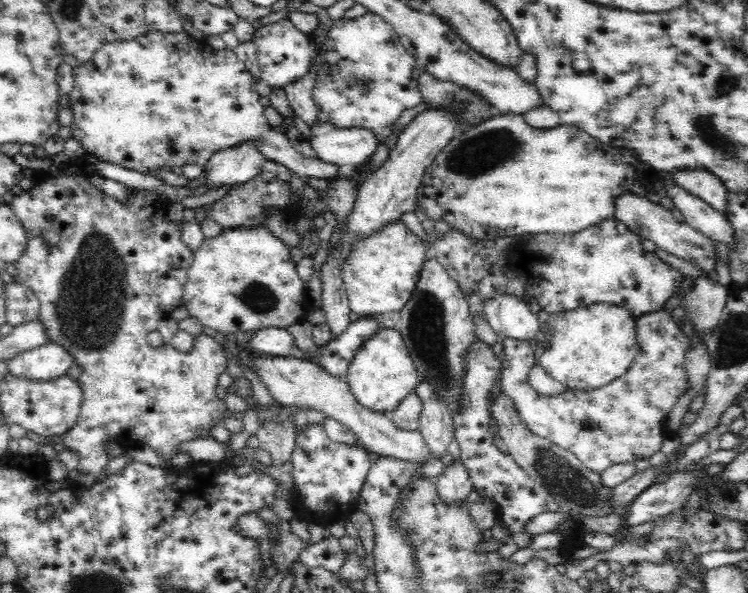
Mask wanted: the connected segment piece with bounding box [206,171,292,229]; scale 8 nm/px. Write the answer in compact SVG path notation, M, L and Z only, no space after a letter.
M262 171L254 180L246 184L236 185L230 191L228 197L222 201L216 201L206 209L206 215L210 215L214 221L218 221L222 228L253 227L262 223L262 206L280 206L290 216L289 208L290 185L280 184L274 180L274 175L268 171Z

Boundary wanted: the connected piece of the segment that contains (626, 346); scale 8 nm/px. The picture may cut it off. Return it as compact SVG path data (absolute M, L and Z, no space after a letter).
M596 303L550 313L546 350L536 361L566 389L593 390L622 376L635 357L635 319L626 307Z

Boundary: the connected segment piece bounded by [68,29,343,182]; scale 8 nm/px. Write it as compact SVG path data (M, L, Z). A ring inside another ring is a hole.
M149 29L144 36L139 36L136 39L137 40L125 41L121 44L108 44L94 54L91 62L84 63L73 70L74 86L68 94L74 115L71 127L74 129L73 138L83 144L87 154L96 154L97 156L101 156L99 159L103 160L105 163L114 163L124 166L124 168L147 174L149 170L156 168L168 169L167 166L169 164L182 166L190 162L202 167L213 154L230 148L239 142L254 139L254 141L258 143L260 153L262 153L267 160L273 160L289 168L290 172L293 172L293 174L296 174L296 176L299 176L303 180L308 179L311 181L317 178L323 182L329 182L332 181L332 178L337 178L341 171L343 171L337 164L325 163L322 160L318 160L316 157L304 157L304 155L296 151L288 142L285 133L277 133L269 126L269 123L263 115L263 105L260 103L261 96L256 93L255 77L246 70L244 63L235 56L233 50L228 50L207 39L196 41L194 38L182 32L160 32L158 30Z

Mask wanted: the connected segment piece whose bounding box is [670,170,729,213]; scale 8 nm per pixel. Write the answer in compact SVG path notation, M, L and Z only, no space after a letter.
M680 170L671 176L671 182L692 196L704 200L714 210L725 213L729 193L711 172L704 170Z

